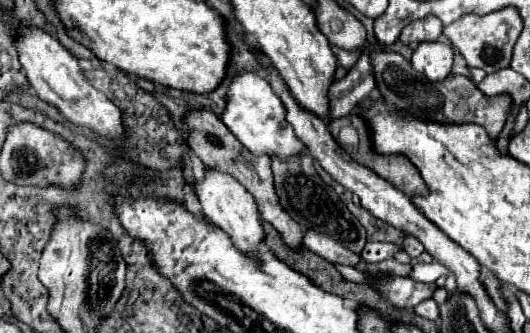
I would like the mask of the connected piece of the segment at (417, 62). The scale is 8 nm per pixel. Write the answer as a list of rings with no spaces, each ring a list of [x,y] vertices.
[[[420,43],[412,53],[412,67],[424,73],[430,81],[442,81],[450,75],[454,49],[446,43]]]

